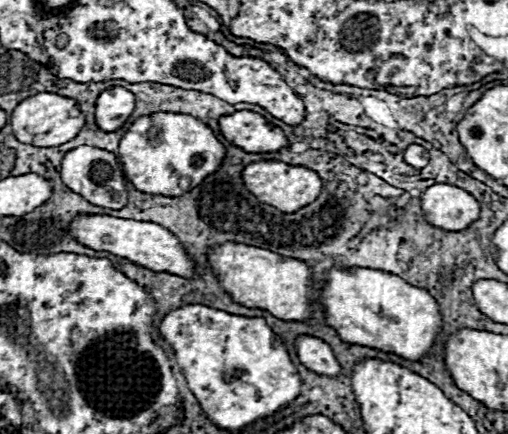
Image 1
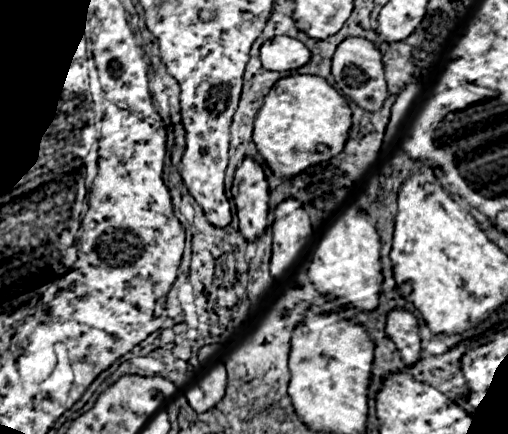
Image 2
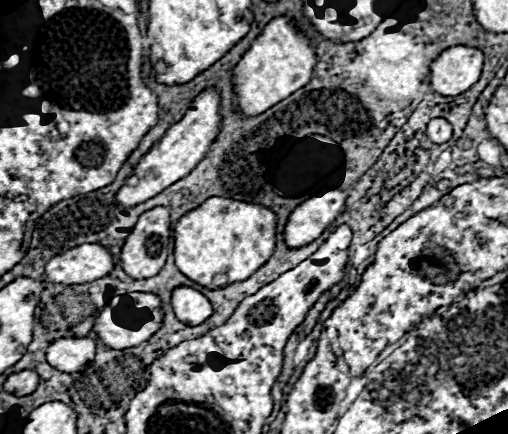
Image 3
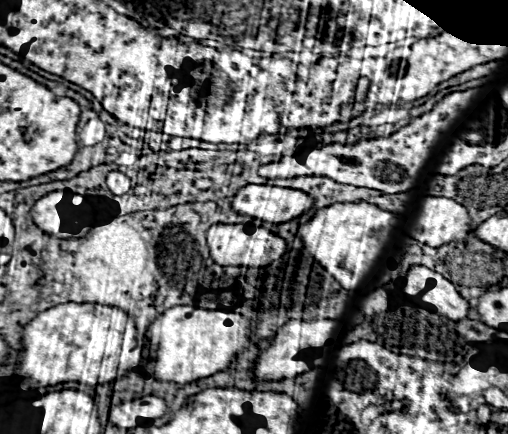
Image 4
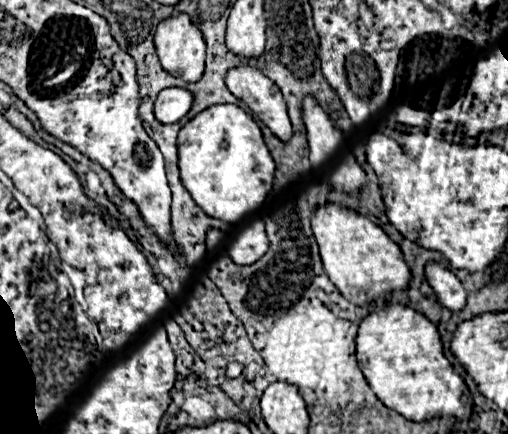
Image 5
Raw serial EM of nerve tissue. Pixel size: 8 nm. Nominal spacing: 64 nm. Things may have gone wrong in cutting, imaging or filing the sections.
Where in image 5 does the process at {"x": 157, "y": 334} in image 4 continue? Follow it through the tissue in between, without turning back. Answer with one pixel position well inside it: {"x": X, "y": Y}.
{"x": 362, "y": 260}

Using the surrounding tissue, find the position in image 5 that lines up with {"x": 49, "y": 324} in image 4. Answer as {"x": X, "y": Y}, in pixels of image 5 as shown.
{"x": 396, "y": 393}

